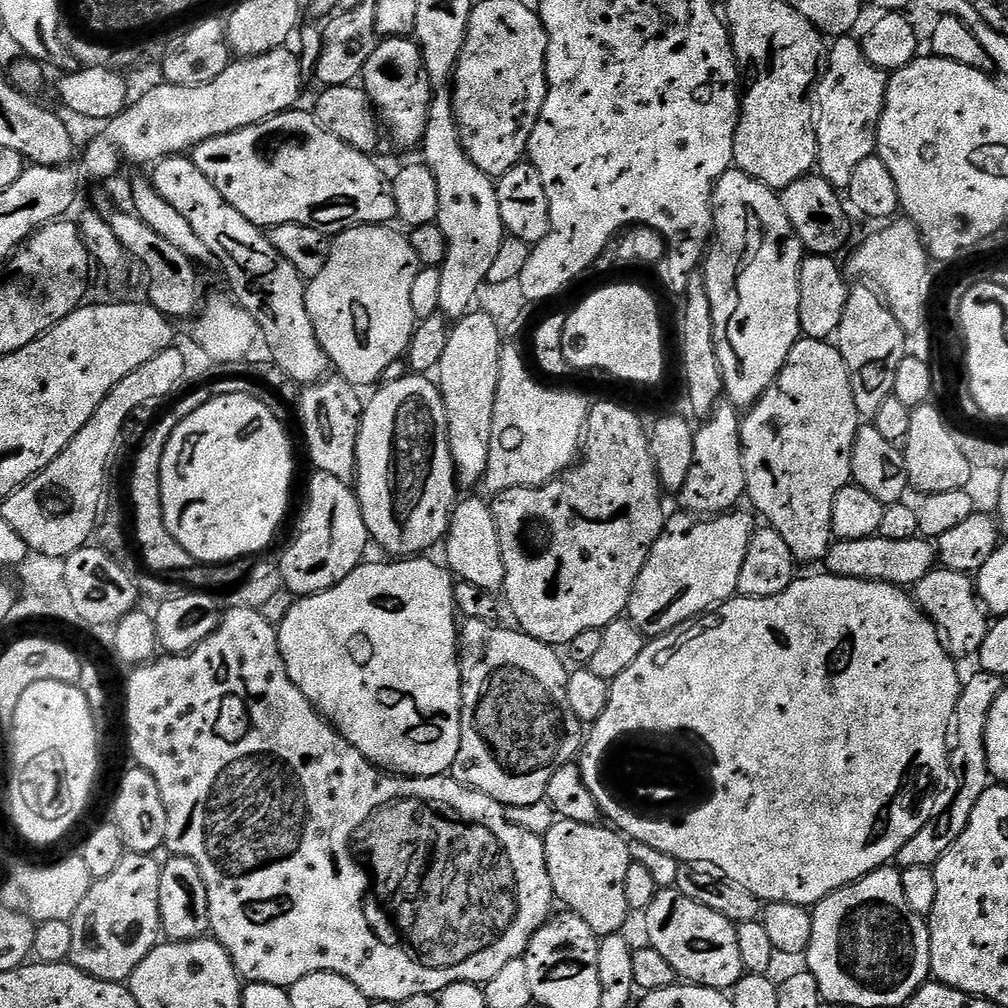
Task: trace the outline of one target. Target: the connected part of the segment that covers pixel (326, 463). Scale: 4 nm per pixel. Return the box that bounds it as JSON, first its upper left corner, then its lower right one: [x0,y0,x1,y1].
[300,374,365,482]

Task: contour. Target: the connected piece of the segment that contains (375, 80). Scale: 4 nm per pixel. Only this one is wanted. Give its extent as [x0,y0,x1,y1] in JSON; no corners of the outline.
[362,36,432,149]

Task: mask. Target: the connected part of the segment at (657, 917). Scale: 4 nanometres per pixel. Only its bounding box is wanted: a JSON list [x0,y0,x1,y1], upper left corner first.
[643,888,745,990]

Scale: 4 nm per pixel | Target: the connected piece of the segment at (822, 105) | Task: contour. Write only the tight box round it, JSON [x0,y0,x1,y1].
[814,35,888,190]

